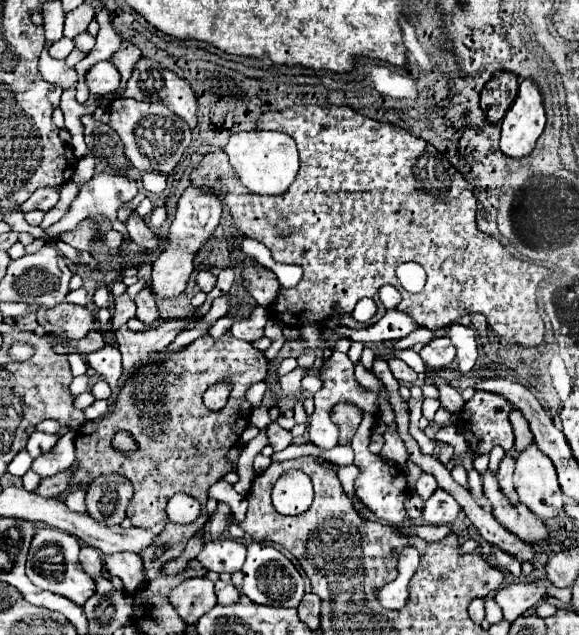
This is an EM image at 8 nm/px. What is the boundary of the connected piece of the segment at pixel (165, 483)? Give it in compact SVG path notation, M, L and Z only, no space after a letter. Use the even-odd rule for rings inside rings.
M230 332L220 338L198 338L162 362L152 360L140 366L120 388L110 414L98 422L86 422L80 428L94 430L80 432L76 436L76 458L80 460L80 466L74 472L66 470L62 474L42 478L36 494L44 494L46 498L58 494L66 496L66 490L72 490L72 486L88 486L88 482L100 474L122 474L134 486L134 496L126 516L136 528L152 528L154 522L162 520L168 522L168 500L176 492L190 494L202 504L200 518L186 526L172 522L166 524L168 544L176 544L178 548L170 552L170 556L180 556L186 542L198 530L202 530L210 518L204 506L208 500L208 488L234 468L226 454L240 440L244 428L248 426L252 406L246 400L246 390L254 382L264 380L266 372L268 362L264 354L250 342L238 340ZM220 380L228 380L232 384L232 392L228 404L220 412L212 412L202 404L202 394L208 386ZM118 432L132 434L138 446L134 454L122 454L114 450L112 438Z

